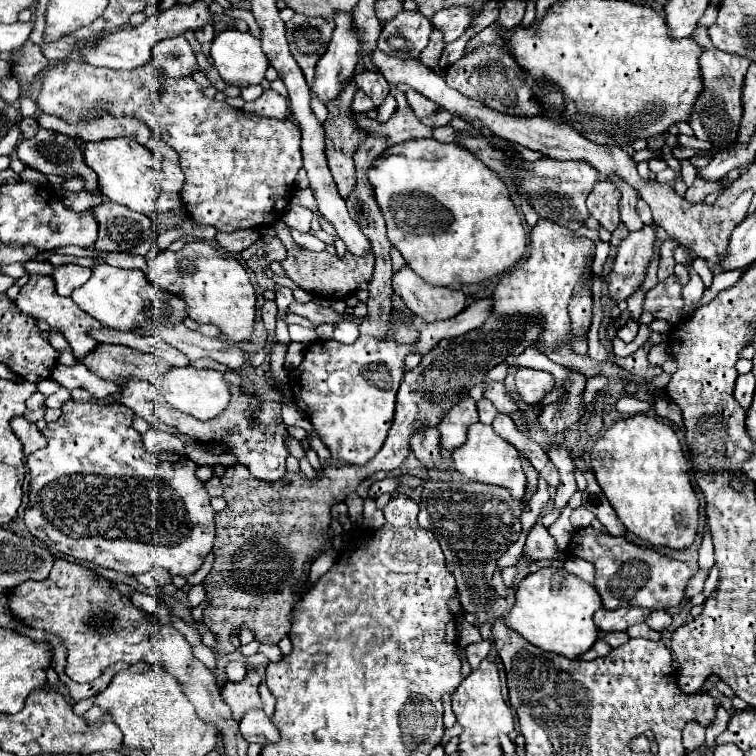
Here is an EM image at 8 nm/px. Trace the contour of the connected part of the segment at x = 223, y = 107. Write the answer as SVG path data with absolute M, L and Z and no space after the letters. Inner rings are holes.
M63 60L55 66L51 66L47 72L45 72L45 78L43 78L43 88L41 88L41 94L37 98L37 104L41 108L41 112L45 114L53 114L69 124L77 124L77 122L83 122L83 120L99 120L103 118L105 114L109 116L133 116L137 118L139 122L147 124L151 130L155 130L161 140L165 144L169 144L179 156L179 164L181 164L181 170L185 172L185 184L181 188L181 200L189 212L189 216L197 222L197 224L203 224L203 226L213 226L217 228L219 232L235 232L235 230L241 230L241 228L255 228L255 226L269 226L269 224L275 224L281 220L287 204L289 204L289 198L295 190L295 176L301 168L301 148L299 148L299 140L301 140L301 132L297 130L297 124L291 122L289 118L287 120L271 120L271 118L261 118L257 114L249 114L245 110L235 110L231 108L227 102L217 102L213 98L205 98L201 94L201 86L191 78L191 76L181 76L181 78L173 78L173 76L167 76L161 66L157 66L157 62L147 62L139 68L133 68L133 70L111 70L111 68L97 68L97 66L91 66L87 62L77 62L77 60ZM97 106L103 106L103 112L95 112Z

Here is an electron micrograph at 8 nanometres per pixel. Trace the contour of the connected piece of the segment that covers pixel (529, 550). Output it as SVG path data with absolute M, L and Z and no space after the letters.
M537 522L527 536L523 556L531 558L531 560L541 560L541 558L559 560L559 558L565 556L565 552L559 550L559 546L557 546L555 538L549 534L549 530L541 522Z

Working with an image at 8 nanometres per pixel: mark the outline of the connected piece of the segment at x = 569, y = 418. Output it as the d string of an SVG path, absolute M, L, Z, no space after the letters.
M573 374L571 382L565 384L567 396L561 402L553 402L543 408L541 416L537 418L537 428L543 428L549 434L565 432L565 428L571 428L583 414L581 406L581 392L585 390L585 376Z

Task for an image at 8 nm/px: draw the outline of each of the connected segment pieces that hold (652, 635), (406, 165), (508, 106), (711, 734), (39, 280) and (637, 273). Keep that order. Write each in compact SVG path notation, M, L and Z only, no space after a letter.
M645 622L643 624L633 624L633 626L629 626L627 630L625 630L631 638L647 638L647 640L661 640L661 634L657 632L657 630L653 630L653 628L649 628Z
M431 138L409 140L405 144L387 148L373 162L367 176L373 186L375 200L385 216L391 244L425 282L433 286L479 284L509 272L523 258L527 234L507 186L467 148L459 144L443 144Z
M485 44L471 52L465 52L455 64L451 64L445 72L445 82L459 90L461 94L475 98L483 102L485 106L513 116L537 116L541 114L541 108L537 106L537 100L531 100L531 78L529 74L515 62L513 54L505 50L501 44Z
M718 707L716 709L716 717L715 720L706 728L706 744L713 750L717 746L715 742L715 738L721 734L730 719L730 713L724 709L723 707Z
M29 274L27 284L21 286L21 292L19 292L17 300L15 300L15 306L17 306L23 314L31 314L33 318L41 318L41 320L45 320L47 324L59 328L59 330L63 332L63 336L67 338L67 342L71 344L71 348L73 348L77 360L81 360L81 358L83 358L89 350L93 350L93 346L97 344L93 338L89 338L87 330L89 330L89 328L101 328L101 324L99 324L93 316L85 314L71 298L59 296L57 290L55 290L53 278L47 276L47 274L45 274L45 276L43 276L43 274Z
M645 226L639 232L629 232L621 242L609 280L609 296L617 302L627 300L645 278L647 262L653 256L655 226Z

